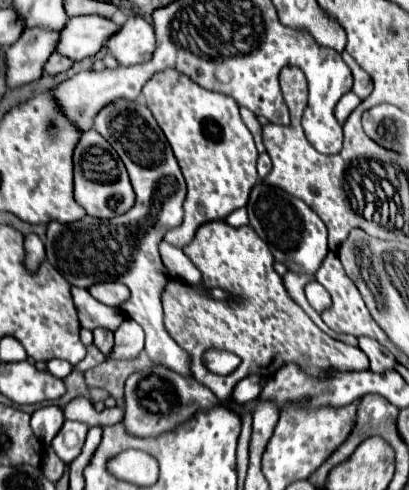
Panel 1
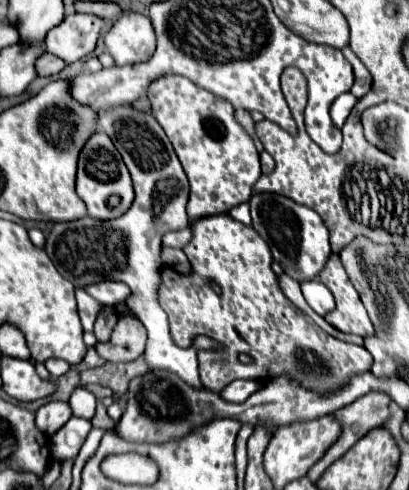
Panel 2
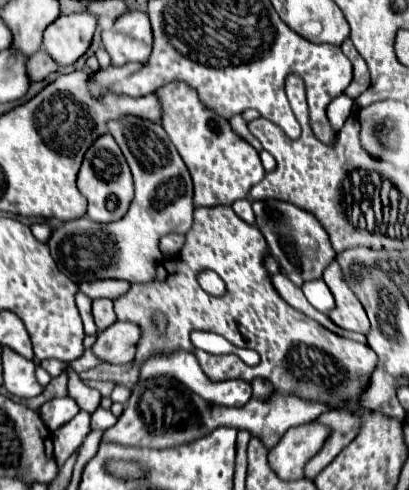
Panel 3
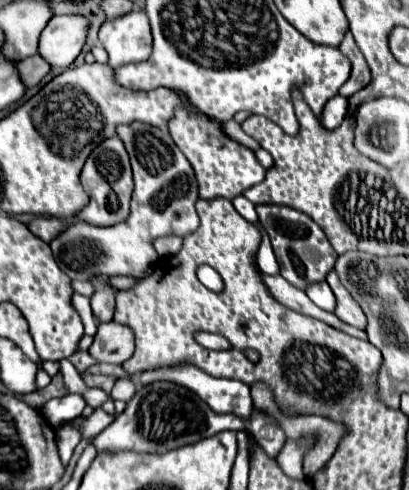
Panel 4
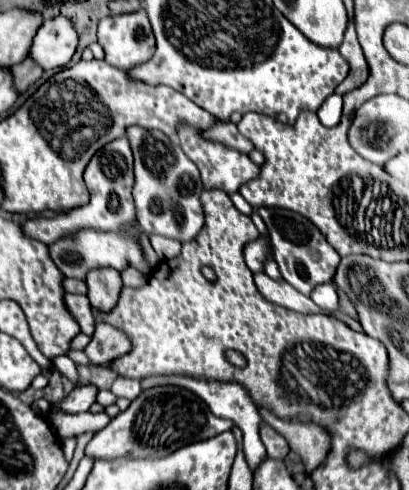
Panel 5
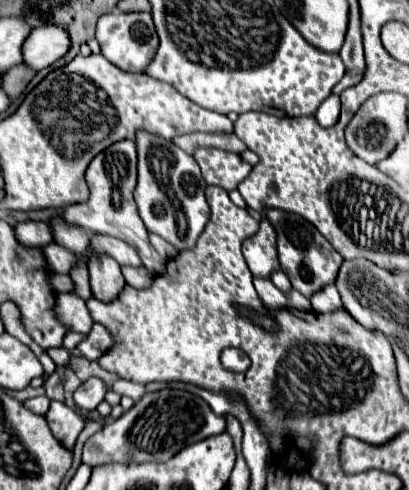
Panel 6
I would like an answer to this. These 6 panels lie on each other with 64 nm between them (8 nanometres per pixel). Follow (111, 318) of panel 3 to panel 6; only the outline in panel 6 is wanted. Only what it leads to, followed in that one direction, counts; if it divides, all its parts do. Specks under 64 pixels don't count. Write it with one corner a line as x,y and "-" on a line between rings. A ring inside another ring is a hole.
108,256
92,258
88,264
88,274
90,274
92,298
100,302
112,302
126,286
120,266

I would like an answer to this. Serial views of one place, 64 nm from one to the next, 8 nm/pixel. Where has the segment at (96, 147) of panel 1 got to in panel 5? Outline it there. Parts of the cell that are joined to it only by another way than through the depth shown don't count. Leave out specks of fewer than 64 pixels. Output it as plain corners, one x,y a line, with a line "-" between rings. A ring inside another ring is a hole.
118,138
108,142
108,146
100,148
88,162
84,170
84,182
90,192
90,202
86,206
74,208
70,212
58,214
54,218
32,218
22,224
24,234
40,240
44,244
52,244
80,228
94,228
94,230
118,230
122,224
134,222
134,200
132,200
132,186
134,186
134,172
132,172
132,150
126,138

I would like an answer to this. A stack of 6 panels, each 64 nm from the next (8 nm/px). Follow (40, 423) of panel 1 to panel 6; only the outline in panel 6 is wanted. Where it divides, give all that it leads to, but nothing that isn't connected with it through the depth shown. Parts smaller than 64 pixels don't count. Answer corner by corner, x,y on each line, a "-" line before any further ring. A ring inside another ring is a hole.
90,378
82,386
76,388
76,392
74,392
74,404
82,412
90,412
90,410
94,410
104,400
104,394
106,394
104,382
98,380
98,378

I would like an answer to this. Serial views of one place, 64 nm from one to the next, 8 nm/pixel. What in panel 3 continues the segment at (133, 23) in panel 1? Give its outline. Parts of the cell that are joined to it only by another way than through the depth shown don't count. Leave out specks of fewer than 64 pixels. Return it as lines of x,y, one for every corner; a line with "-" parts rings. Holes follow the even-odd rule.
124,12
110,30
102,32
102,42
114,66
146,62
152,52
152,28
144,12

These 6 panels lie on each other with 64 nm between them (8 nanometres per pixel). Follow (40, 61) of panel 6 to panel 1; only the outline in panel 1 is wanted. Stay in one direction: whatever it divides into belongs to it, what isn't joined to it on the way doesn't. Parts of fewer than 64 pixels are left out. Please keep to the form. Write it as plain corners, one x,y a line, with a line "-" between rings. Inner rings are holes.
74,16
68,24
60,30
60,42
56,52
72,58
82,60
100,52
108,38
112,38
120,30
110,18
102,16

